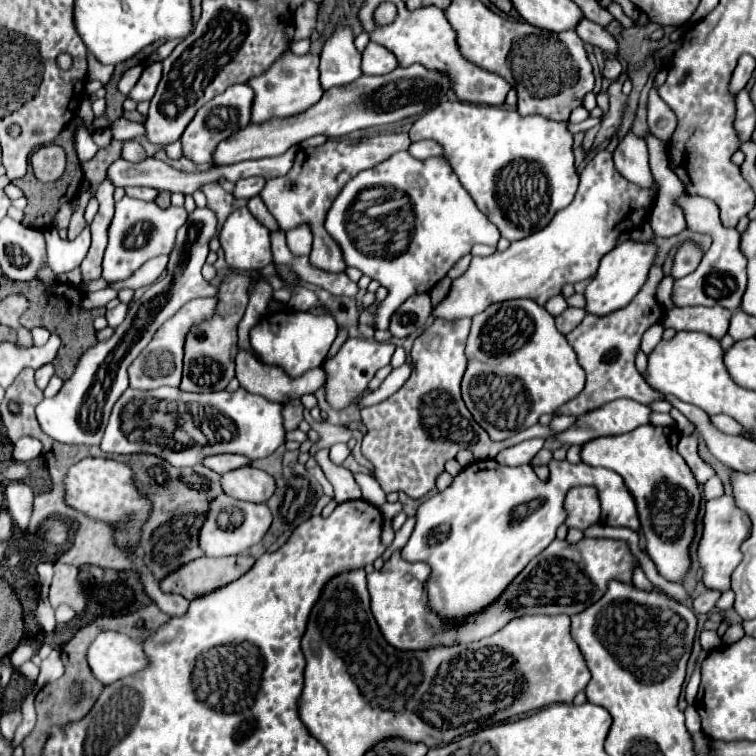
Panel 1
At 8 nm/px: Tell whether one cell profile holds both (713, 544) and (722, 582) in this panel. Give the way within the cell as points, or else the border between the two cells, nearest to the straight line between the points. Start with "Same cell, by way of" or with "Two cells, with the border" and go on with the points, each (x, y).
Same cell, by way of (713, 565)

